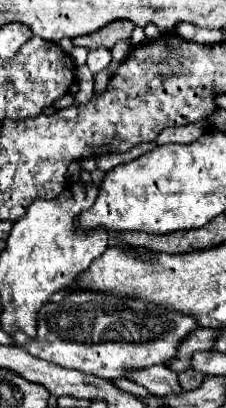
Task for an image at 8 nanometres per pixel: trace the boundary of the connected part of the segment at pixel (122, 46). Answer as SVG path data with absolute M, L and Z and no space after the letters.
M118 41L118 43L112 47L114 61L124 61L124 57L128 57L130 51L132 51L132 43L130 43L130 41Z

